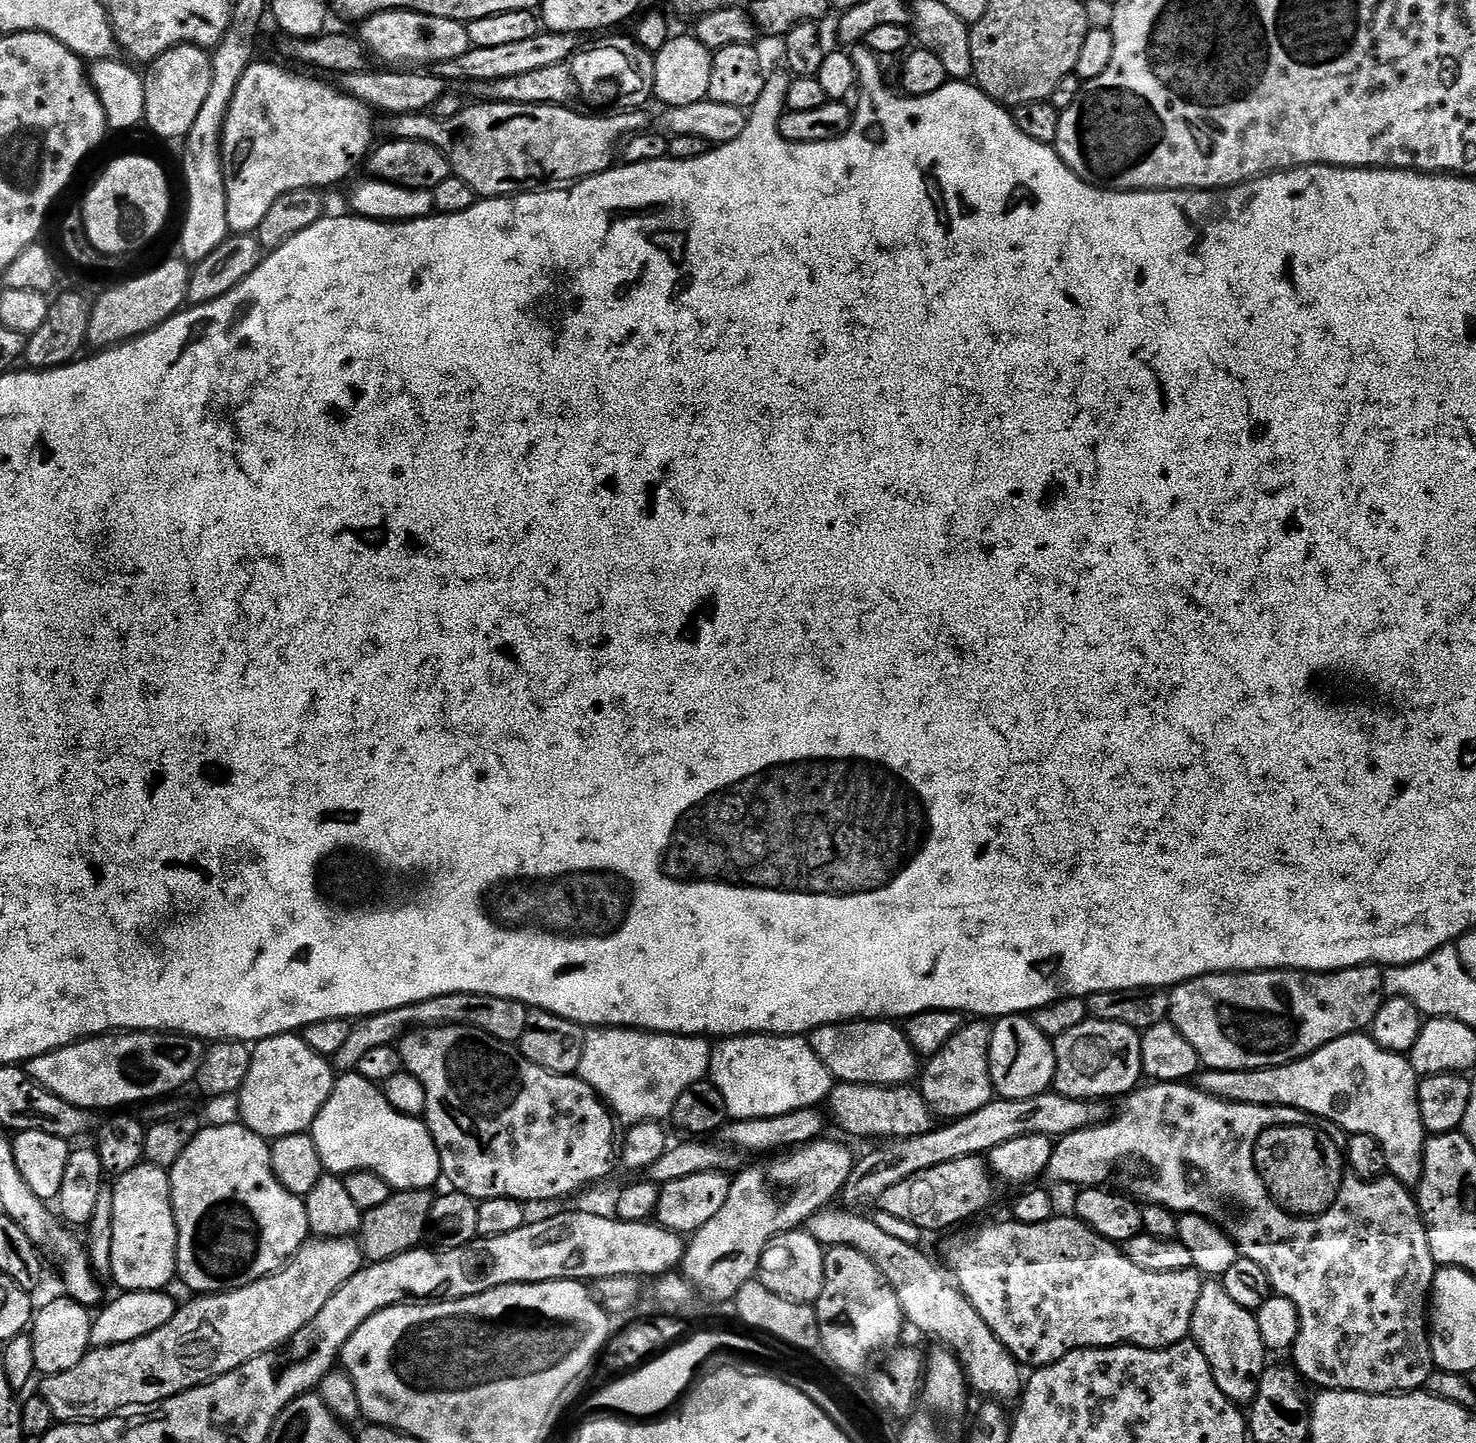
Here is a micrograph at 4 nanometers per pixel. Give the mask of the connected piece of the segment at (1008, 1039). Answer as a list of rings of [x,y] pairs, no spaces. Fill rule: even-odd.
[[[1024,1014],[1001,1016],[991,1025],[991,1029],[988,1065],[995,1095],[1006,1100],[1017,1100],[1018,1098],[1034,1098],[1038,1094],[1049,1091],[1052,1088],[1052,1078],[1056,1073],[1056,1054],[1053,1041],[1044,1036],[1042,1030],[1038,1030],[1032,1024],[1031,1019]]]

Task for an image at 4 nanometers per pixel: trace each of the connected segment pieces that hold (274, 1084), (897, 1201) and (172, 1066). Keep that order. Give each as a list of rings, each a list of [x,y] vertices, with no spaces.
[[[303,1035],[271,1036],[252,1048],[250,1074],[246,1074],[246,1082],[238,1093],[239,1119],[245,1128],[269,1141],[299,1132],[307,1133],[326,1098],[330,1098],[333,1083],[331,1063],[325,1057],[314,1054],[314,1050],[306,1046]]]
[[[963,1156],[954,1162],[910,1174],[910,1178],[890,1186],[890,1190],[878,1198],[878,1208],[886,1214],[894,1214],[894,1218],[902,1218],[902,1222],[918,1226],[925,1233],[940,1232],[943,1228],[955,1229],[960,1226],[955,1224],[972,1220],[979,1212],[987,1210],[992,1200],[992,1183],[994,1177],[981,1157]]]
[[[129,1032],[127,1034],[109,1034],[107,1036],[94,1036],[86,1040],[79,1040],[76,1044],[71,1044],[65,1048],[59,1048],[53,1052],[47,1052],[41,1056],[36,1056],[34,1059],[27,1061],[26,1071],[32,1081],[38,1086],[42,1086],[50,1094],[54,1094],[58,1098],[62,1098],[66,1102],[70,1102],[76,1108],[85,1110],[97,1110],[96,1108],[116,1108],[112,1110],[120,1110],[123,1104],[140,1104],[143,1100],[152,1100],[151,1102],[159,1101],[161,1098],[168,1098],[171,1092],[176,1092],[179,1088],[184,1088],[187,1084],[191,1085],[195,1081],[200,1063],[204,1057],[206,1048],[201,1041],[183,1034],[157,1034],[155,1032]]]

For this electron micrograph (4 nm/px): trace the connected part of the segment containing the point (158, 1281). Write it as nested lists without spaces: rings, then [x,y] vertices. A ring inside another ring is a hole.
[[[141,1162],[115,1181],[113,1192],[112,1275],[117,1289],[162,1292],[176,1275],[178,1230],[172,1209],[172,1182],[165,1169]]]

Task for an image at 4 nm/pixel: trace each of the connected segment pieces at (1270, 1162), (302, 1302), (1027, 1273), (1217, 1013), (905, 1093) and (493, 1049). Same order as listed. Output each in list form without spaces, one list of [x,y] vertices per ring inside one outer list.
[[[1148,1082],[1123,1097],[1122,1104],[1124,1104],[1124,1109],[1113,1120],[1105,1118],[1098,1124],[1090,1125],[1089,1128],[1083,1128],[1059,1137],[1055,1141],[1052,1157],[1046,1169],[1046,1176],[1049,1176],[1056,1184],[1080,1184],[1076,1186],[1081,1189],[1098,1188],[1107,1185],[1107,1180],[1115,1174],[1116,1167],[1119,1164],[1124,1164],[1127,1160],[1133,1160],[1136,1164],[1145,1164],[1152,1172],[1138,1177],[1132,1184],[1133,1190],[1131,1189],[1141,1201],[1169,1208],[1174,1214],[1204,1216],[1211,1220],[1233,1240],[1239,1255],[1243,1259],[1258,1262],[1258,1266],[1262,1266],[1262,1270],[1268,1279],[1269,1289],[1275,1295],[1284,1296],[1290,1302],[1294,1302],[1300,1319],[1300,1332],[1290,1349],[1290,1356],[1293,1360],[1291,1360],[1291,1363],[1309,1385],[1317,1384],[1315,1387],[1320,1390],[1365,1392],[1371,1396],[1403,1394],[1415,1392],[1425,1387],[1428,1377],[1434,1371],[1430,1339],[1430,1297],[1438,1265],[1430,1254],[1430,1242],[1424,1229],[1424,1219],[1420,1217],[1417,1197],[1413,1193],[1411,1196],[1408,1193],[1411,1191],[1405,1185],[1388,1174],[1374,1180],[1361,1180],[1360,1177],[1351,1172],[1350,1178],[1346,1180],[1346,1194],[1340,1200],[1336,1200],[1318,1218],[1306,1216],[1302,1212],[1290,1210],[1290,1204],[1294,1204],[1294,1184],[1296,1184],[1294,1166],[1290,1166],[1290,1150],[1274,1150],[1274,1134],[1266,1136],[1266,1128],[1272,1128],[1272,1132],[1274,1132],[1274,1126],[1280,1124],[1280,1122],[1302,1124],[1302,1126],[1304,1126],[1304,1122],[1312,1124],[1312,1116],[1308,1115],[1307,1112],[1299,1112],[1297,1108],[1281,1108],[1279,1106],[1267,1108],[1257,1104],[1235,1104],[1229,1100],[1219,1100],[1188,1082],[1174,1084]]]
[[[319,1238],[309,1239],[295,1252],[278,1272],[262,1278],[258,1282],[254,1282],[250,1286],[242,1286],[235,1288],[232,1292],[218,1292],[215,1294],[200,1294],[188,1305],[177,1307],[174,1318],[170,1318],[170,1322],[166,1326],[162,1326],[162,1330],[154,1330],[154,1334],[146,1334],[146,1338],[138,1338],[134,1342],[126,1342],[122,1346],[114,1346],[113,1348],[92,1348],[76,1366],[66,1370],[65,1373],[54,1374],[53,1376],[45,1376],[40,1380],[39,1395],[42,1396],[52,1411],[53,1417],[60,1422],[95,1422],[98,1420],[106,1420],[109,1416],[123,1413],[125,1410],[140,1410],[143,1404],[152,1404],[151,1406],[160,1405],[163,1400],[169,1400],[171,1396],[176,1396],[179,1392],[185,1392],[191,1388],[196,1388],[200,1384],[206,1384],[209,1380],[217,1380],[220,1376],[224,1376],[234,1369],[242,1367],[246,1362],[250,1362],[254,1358],[258,1358],[262,1354],[272,1352],[275,1348],[283,1348],[290,1338],[294,1338],[294,1334],[298,1334],[298,1330],[302,1330],[302,1326],[306,1326],[310,1322],[314,1322],[314,1317],[322,1310],[322,1306],[326,1306],[326,1302],[330,1302],[330,1298],[334,1298],[334,1294],[338,1294],[338,1290],[342,1286],[346,1286],[346,1282],[350,1282],[350,1278],[354,1278],[354,1274],[358,1274],[358,1270],[363,1268],[366,1259],[361,1252],[360,1246],[355,1239],[345,1238],[343,1240],[321,1240]]]
[[[1057,1215],[1051,1220],[1046,1222],[1038,1222],[1037,1224],[1018,1224],[1015,1222],[1007,1222],[1008,1224],[988,1224],[985,1228],[980,1228],[977,1232],[960,1232],[957,1231],[955,1234],[957,1236],[952,1236],[948,1240],[948,1264],[946,1263],[947,1271],[950,1273],[951,1279],[954,1281],[957,1288],[959,1288],[960,1293],[963,1294],[966,1299],[970,1302],[970,1306],[974,1306],[974,1310],[978,1310],[978,1314],[982,1318],[982,1322],[986,1322],[986,1326],[990,1326],[990,1330],[996,1337],[1003,1342],[1008,1348],[1008,1353],[1014,1357],[1017,1362],[1021,1365],[1027,1366],[1027,1364],[1032,1364],[1033,1369],[1038,1369],[1044,1367],[1046,1364],[1053,1364],[1058,1362],[1066,1354],[1075,1352],[1077,1348],[1114,1348],[1117,1346],[1135,1346],[1138,1348],[1168,1348],[1171,1344],[1179,1344],[1181,1340],[1185,1339],[1192,1331],[1191,1316],[1194,1312],[1195,1303],[1198,1302],[1198,1296],[1200,1292],[1200,1287],[1202,1285],[1201,1273],[1197,1272],[1195,1268],[1183,1268],[1177,1272],[1155,1272],[1154,1270],[1142,1270],[1142,1266],[1134,1266],[1134,1262],[1130,1262],[1130,1258],[1124,1252],[1123,1247],[1119,1243],[1113,1242],[1106,1239],[1104,1236],[1099,1236],[1093,1228],[1086,1226],[1081,1222],[1081,1220],[1073,1218],[1071,1215],[1060,1216]]]
[[[1375,964],[1337,972],[1214,972],[1211,976],[1199,976],[1175,985],[1168,996],[1166,1016],[1178,1034],[1194,1048],[1204,1068],[1254,1070],[1291,1064],[1338,1038],[1371,1029],[1374,1014],[1378,1014],[1384,999],[1384,973]]]
[[[837,1083],[826,1097],[827,1115],[848,1136],[861,1136],[864,1140],[872,1142],[887,1142],[893,1138],[905,1140],[931,1132],[934,1127],[933,1113],[928,1111],[928,1104],[924,1101],[922,1093],[912,1086],[878,1086],[877,1084],[845,1084]]]
[[[444,1024],[441,1028],[417,1028],[406,1033],[398,1041],[398,1051],[401,1065],[410,1075],[418,1078],[418,1082],[422,1082],[426,1092],[423,1119],[434,1138],[436,1149],[440,1152],[440,1171],[443,1179],[449,1180],[455,1191],[461,1192],[461,1194],[477,1202],[490,1199],[512,1199],[519,1202],[532,1199],[563,1200],[575,1197],[581,1190],[587,1189],[597,1182],[604,1182],[600,1180],[606,1179],[611,1174],[612,1151],[615,1153],[618,1148],[617,1125],[614,1123],[611,1111],[600,1099],[600,1095],[585,1080],[581,1080],[579,1075],[559,1076],[553,1072],[548,1072],[542,1066],[527,1060],[520,1052],[519,1047],[502,1042],[482,1030],[474,1030],[466,1026]]]

